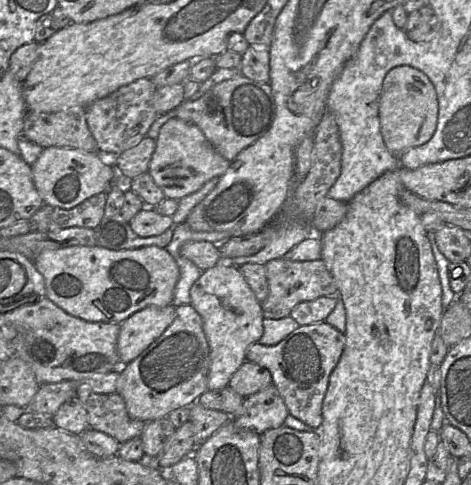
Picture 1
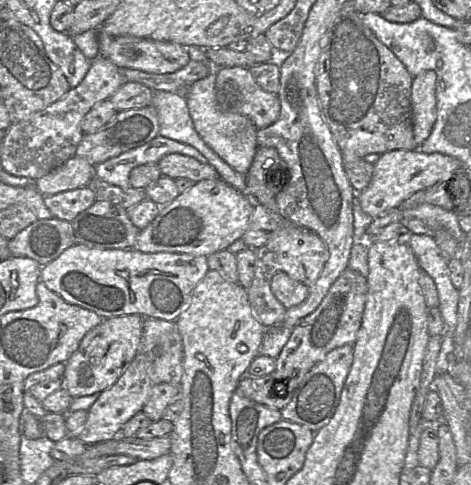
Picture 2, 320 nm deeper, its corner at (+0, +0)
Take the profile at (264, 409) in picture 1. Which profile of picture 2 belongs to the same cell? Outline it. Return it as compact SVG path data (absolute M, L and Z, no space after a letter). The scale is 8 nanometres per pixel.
M347 267L331 285L318 307L293 327L287 343L276 358L276 367L270 373L274 382L284 384L284 394L291 394L305 374L331 350L346 344L353 345L361 325L366 294L366 277Z

